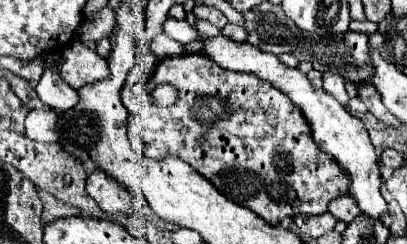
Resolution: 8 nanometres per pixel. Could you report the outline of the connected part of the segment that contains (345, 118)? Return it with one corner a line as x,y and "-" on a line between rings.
167,17
165,23
163,23
163,33
169,35
171,39
187,45
187,43
203,43
203,49
201,53
207,55
209,59
213,59
217,65
221,65
223,69
229,69
229,71
239,71
239,73
251,73
255,77
261,77
265,81
269,81
271,85
275,85
277,89
281,89
303,113
303,117
309,121
309,127
311,127
311,135
313,135
313,141
317,143
317,147
323,151
323,153
329,153
333,155
339,165
351,173
351,187
349,187
349,193
359,209
367,215
367,217
373,217
373,219
379,219
385,211
387,211
387,203
381,195
381,173
379,173
379,159
375,155
375,147
369,139
369,133
363,125
361,119
353,117
335,97
331,97
323,87
317,89
311,85
311,81
307,79
307,75
303,75
299,69
293,69
293,67
287,67
279,61
277,55
273,53
261,53
261,49
255,49
253,45
249,43
239,43
239,41
233,41
225,35
215,35
215,37
203,37
187,19
173,19
173,17

